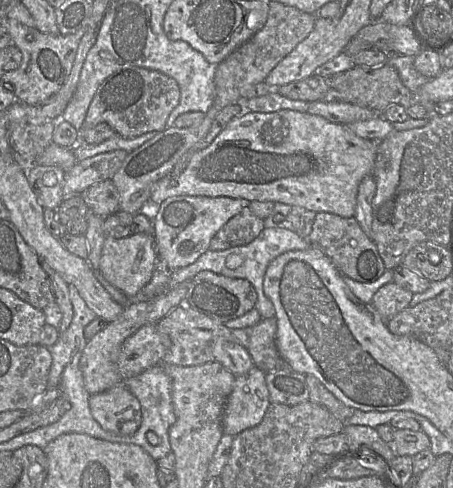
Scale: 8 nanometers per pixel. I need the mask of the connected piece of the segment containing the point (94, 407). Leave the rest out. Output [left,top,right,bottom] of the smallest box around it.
[89,384,142,436]

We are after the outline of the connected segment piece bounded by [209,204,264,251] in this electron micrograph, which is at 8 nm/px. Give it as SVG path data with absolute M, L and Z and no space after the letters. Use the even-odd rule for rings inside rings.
M247 205L212 237L209 250L220 251L252 242L264 229L264 219L255 216Z

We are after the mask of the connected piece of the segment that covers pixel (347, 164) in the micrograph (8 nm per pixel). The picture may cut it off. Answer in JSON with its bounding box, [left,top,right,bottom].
[139,110,377,218]

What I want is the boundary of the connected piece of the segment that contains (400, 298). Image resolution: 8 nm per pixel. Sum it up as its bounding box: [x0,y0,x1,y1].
[372,282,413,321]

